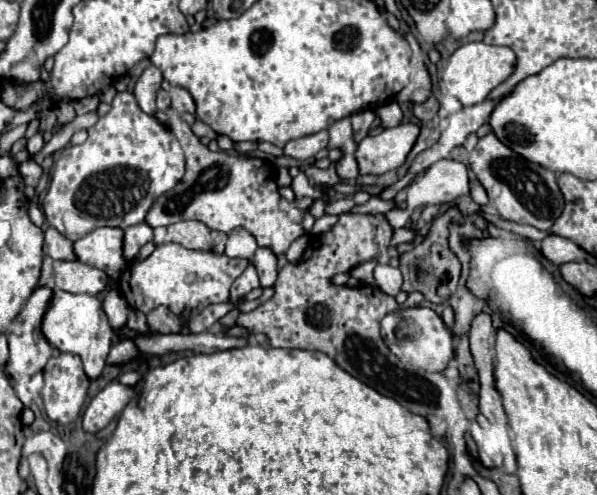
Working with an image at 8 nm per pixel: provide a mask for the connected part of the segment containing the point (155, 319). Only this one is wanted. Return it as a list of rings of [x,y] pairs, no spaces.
[[[158,306],[148,314],[148,324],[158,334],[178,334],[182,332],[182,320],[172,314],[166,306]]]

